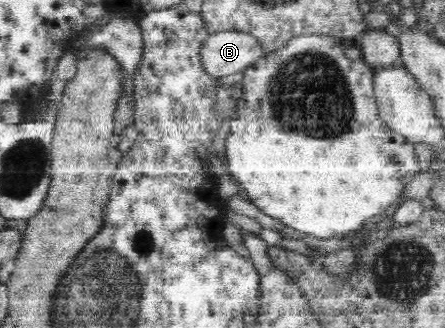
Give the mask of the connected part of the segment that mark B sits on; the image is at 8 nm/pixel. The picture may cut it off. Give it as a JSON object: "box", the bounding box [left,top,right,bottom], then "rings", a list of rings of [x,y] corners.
{"box":[200,29,266,78],"rings":[[[229,29],[209,34],[200,58],[207,73],[219,78],[243,73],[266,55],[255,34]]]}

